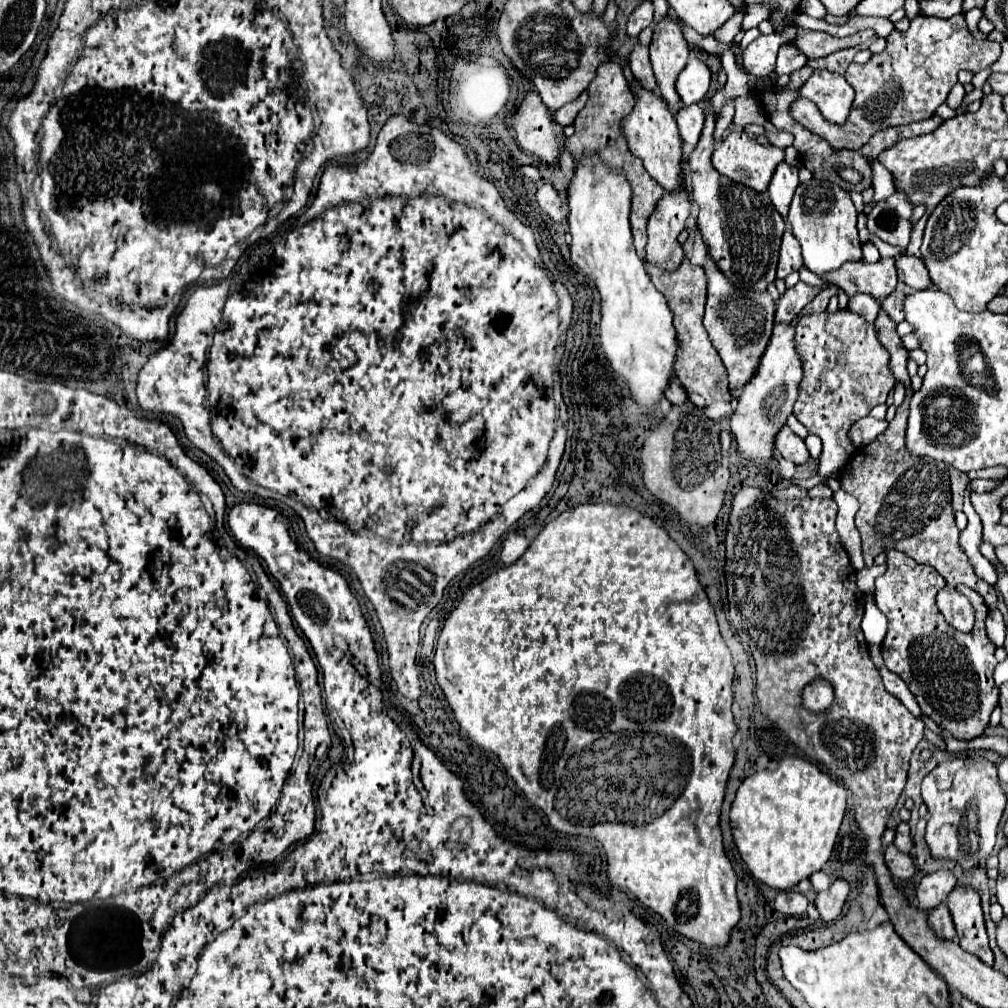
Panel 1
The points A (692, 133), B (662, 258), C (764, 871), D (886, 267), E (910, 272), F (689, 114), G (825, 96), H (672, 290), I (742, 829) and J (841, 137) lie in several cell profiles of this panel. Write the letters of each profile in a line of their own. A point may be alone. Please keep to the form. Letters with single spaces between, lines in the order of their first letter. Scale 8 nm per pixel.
A F
B
C I
D
E
G
H
J

